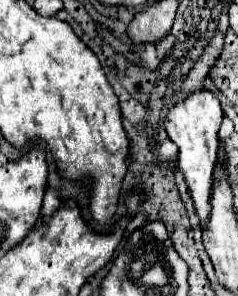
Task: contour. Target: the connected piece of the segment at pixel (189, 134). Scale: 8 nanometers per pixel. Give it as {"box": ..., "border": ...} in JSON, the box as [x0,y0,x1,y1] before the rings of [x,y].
{"box":[164,88,222,228],"border":[[[198,88],[192,94],[188,94],[186,100],[182,100],[174,108],[170,108],[166,118],[164,118],[166,132],[168,132],[170,140],[180,150],[178,168],[186,176],[186,182],[188,182],[190,194],[194,198],[198,218],[202,222],[202,228],[206,226],[206,220],[208,220],[208,208],[210,208],[208,200],[210,200],[210,192],[212,192],[212,172],[214,172],[218,144],[220,144],[220,140],[218,140],[220,122],[222,122],[220,102],[218,102],[216,94],[208,92],[206,88]]]}

